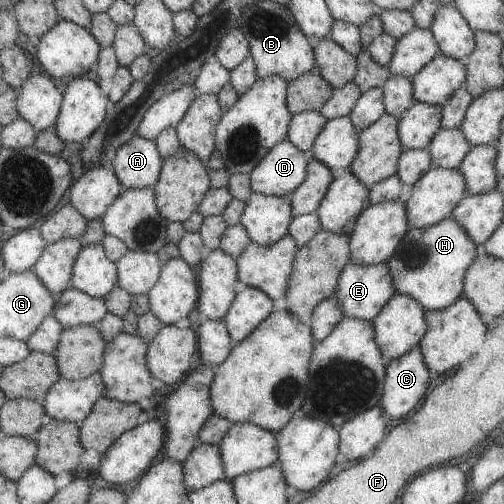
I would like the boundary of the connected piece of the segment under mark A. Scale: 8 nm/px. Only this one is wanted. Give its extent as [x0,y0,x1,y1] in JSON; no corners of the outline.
[110,133,161,190]

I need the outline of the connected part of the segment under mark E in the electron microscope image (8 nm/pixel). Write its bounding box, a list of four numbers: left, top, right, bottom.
[333,262,395,321]

